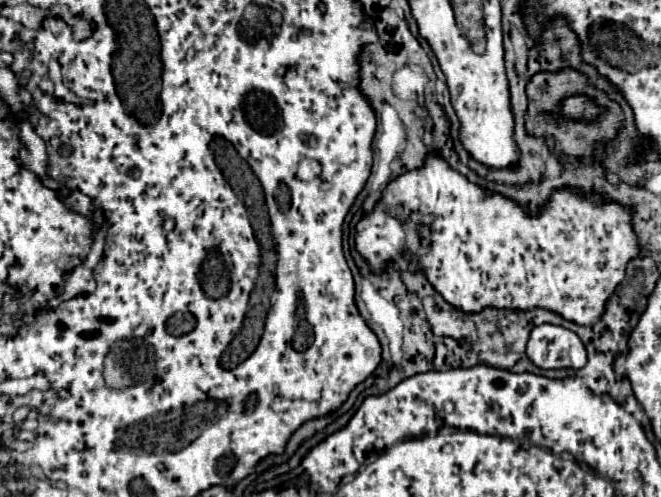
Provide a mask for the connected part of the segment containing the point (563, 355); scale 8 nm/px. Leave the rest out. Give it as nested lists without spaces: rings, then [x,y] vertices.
[[[554,324],[536,326],[530,332],[526,354],[544,370],[578,370],[587,363],[587,352],[578,335]]]

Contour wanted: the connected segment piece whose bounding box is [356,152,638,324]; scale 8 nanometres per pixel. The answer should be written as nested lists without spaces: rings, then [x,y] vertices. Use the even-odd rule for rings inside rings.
[[[436,152],[426,158],[426,164],[422,168],[400,176],[400,188],[394,188],[392,204],[402,206],[402,210],[406,212],[404,218],[416,212],[426,214],[428,226],[416,230],[414,240],[414,228],[410,232],[404,228],[400,218],[390,216],[382,210],[374,210],[358,224],[358,252],[370,262],[372,270],[378,274],[386,266],[386,260],[394,260],[398,248],[406,248],[406,256],[410,252],[410,258],[414,258],[418,266],[426,272],[436,292],[440,292],[446,302],[464,312],[480,312],[486,306],[506,310],[546,308],[558,312],[570,322],[594,324],[604,312],[606,300],[614,294],[614,288],[624,280],[628,260],[638,256],[638,242],[630,224],[628,208],[618,204],[602,204],[598,194],[582,198],[576,192],[566,190],[552,194],[540,216],[532,218],[512,200],[502,198],[500,194],[476,184],[470,184],[464,176],[452,170]]]

